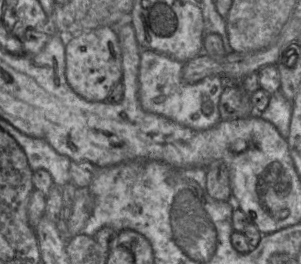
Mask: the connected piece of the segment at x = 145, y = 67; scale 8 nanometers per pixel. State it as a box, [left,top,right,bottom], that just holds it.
[138,49,226,130]

